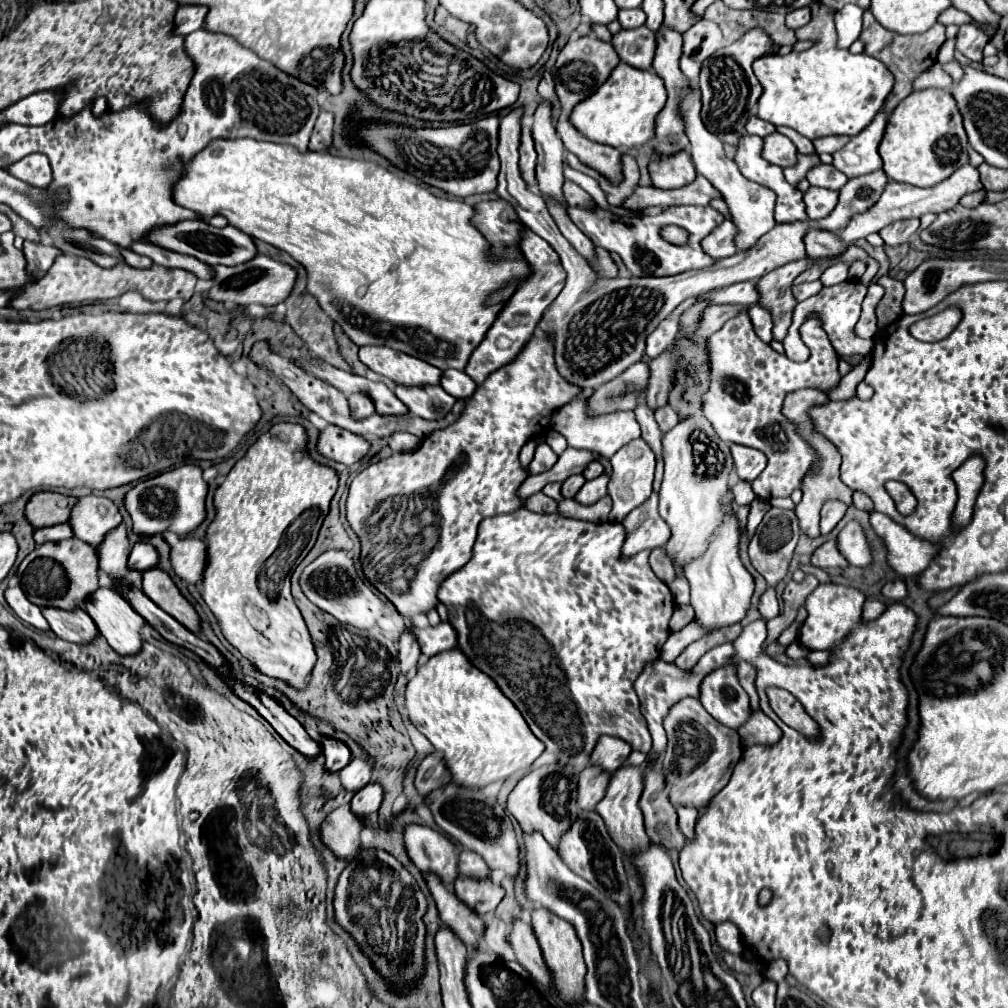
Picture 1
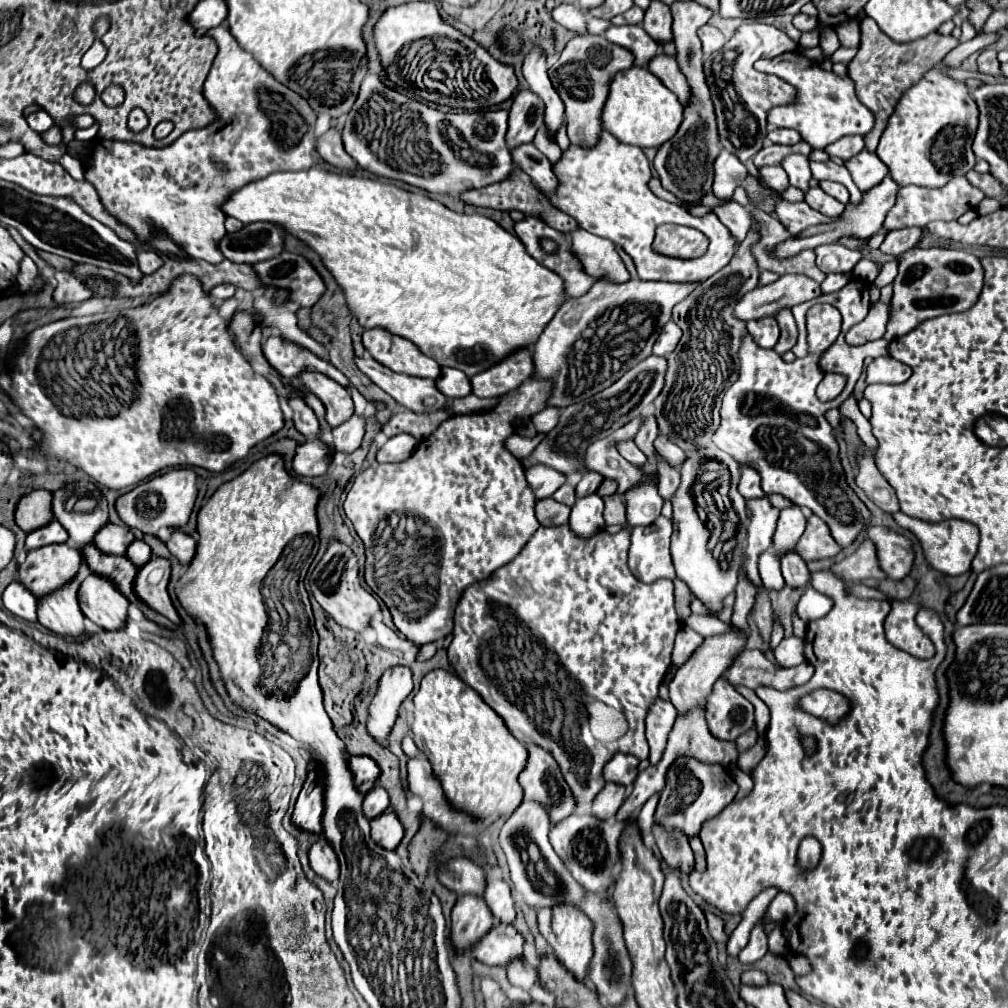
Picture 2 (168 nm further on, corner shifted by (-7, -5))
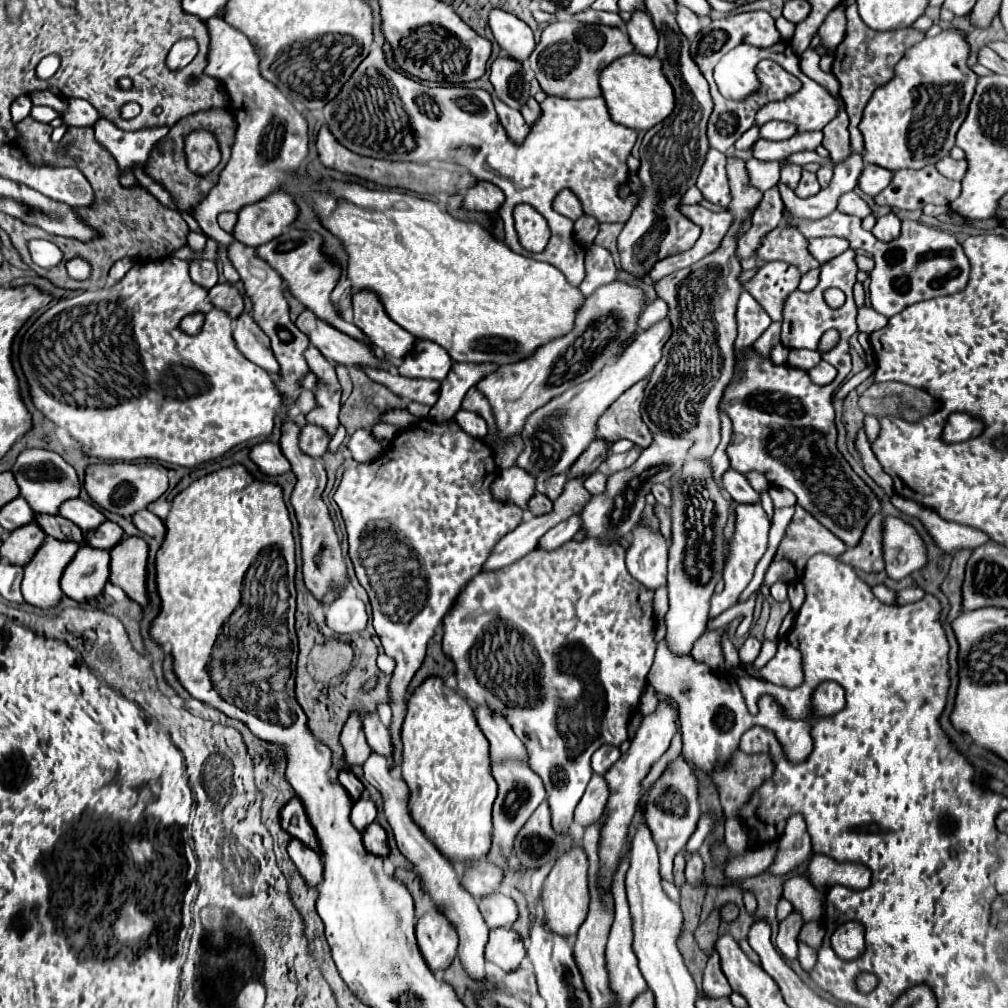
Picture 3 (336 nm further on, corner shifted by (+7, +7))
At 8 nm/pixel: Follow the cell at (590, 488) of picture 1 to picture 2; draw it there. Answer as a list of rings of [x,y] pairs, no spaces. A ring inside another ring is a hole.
[[[597,494],[577,498],[575,506],[571,508],[569,530],[579,538],[591,538],[605,528],[603,520],[603,498]]]

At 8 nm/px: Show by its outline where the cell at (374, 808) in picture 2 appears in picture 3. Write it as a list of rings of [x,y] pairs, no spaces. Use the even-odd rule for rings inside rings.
[[[363,794],[355,804],[353,804],[353,810],[351,810],[351,822],[353,826],[363,832],[367,824],[371,824],[377,816],[377,808],[375,808],[375,802],[371,800],[371,794]]]

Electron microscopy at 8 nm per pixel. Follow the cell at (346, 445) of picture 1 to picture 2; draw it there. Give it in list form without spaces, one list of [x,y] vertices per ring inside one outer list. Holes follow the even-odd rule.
[[[305,442],[297,446],[291,468],[299,476],[321,476],[329,470],[333,454],[329,456],[329,448],[323,442]]]

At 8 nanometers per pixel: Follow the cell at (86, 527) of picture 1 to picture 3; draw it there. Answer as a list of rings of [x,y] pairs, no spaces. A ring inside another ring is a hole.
[[[31,448],[19,454],[19,458],[13,464],[11,470],[17,478],[17,484],[21,488],[21,496],[29,502],[29,506],[37,514],[59,514],[61,502],[67,502],[69,498],[77,498],[81,492],[81,482],[71,464],[67,464],[57,452],[41,450],[41,448]]]

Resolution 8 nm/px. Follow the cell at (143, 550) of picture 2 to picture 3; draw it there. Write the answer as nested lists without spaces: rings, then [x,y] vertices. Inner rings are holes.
[[[105,522],[105,524],[101,524],[97,530],[93,530],[93,532],[87,532],[85,534],[85,538],[87,538],[87,542],[89,542],[89,546],[93,546],[93,548],[101,548],[101,550],[111,550],[113,546],[117,546],[117,542],[121,542],[121,538],[123,538],[123,528],[119,526],[119,524],[115,524],[115,522]]]

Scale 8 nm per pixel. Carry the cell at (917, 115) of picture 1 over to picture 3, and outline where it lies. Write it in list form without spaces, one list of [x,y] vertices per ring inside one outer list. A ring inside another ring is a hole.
[[[943,30],[933,38],[925,38],[905,52],[901,62],[895,66],[895,76],[885,86],[877,88],[865,106],[863,120],[859,130],[865,138],[865,154],[863,160],[869,164],[877,164],[891,172],[903,168],[925,168],[929,164],[937,164],[941,158],[949,156],[955,146],[955,134],[961,128],[969,102],[973,98],[973,88],[977,76],[965,64],[969,54],[969,46],[959,30]]]

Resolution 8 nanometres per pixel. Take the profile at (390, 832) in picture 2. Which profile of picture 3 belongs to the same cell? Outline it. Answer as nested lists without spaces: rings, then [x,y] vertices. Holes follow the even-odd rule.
[[[371,822],[363,830],[363,844],[373,854],[379,854],[379,856],[387,856],[389,854],[389,848],[387,848],[387,832],[377,822]]]

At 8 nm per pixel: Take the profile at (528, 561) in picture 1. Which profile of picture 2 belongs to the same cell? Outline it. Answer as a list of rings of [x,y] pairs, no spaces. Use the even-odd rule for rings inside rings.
[[[541,526],[533,538],[527,542],[527,546],[523,548],[523,552],[509,562],[507,566],[501,566],[499,570],[495,570],[495,574],[491,574],[491,578],[485,578],[485,582],[477,582],[475,586],[469,586],[463,594],[463,598],[459,600],[459,606],[455,610],[455,628],[453,628],[453,642],[449,646],[449,664],[455,668],[455,674],[467,684],[471,686],[481,698],[483,702],[487,702],[505,722],[507,730],[523,744],[537,744],[543,750],[547,750],[559,764],[563,780],[569,784],[575,804],[577,808],[589,808],[591,802],[595,800],[595,796],[603,790],[605,780],[601,776],[603,766],[609,762],[611,756],[615,756],[617,752],[623,754],[633,754],[639,760],[647,760],[647,740],[645,740],[645,716],[649,706],[655,702],[657,698],[657,688],[661,684],[661,680],[665,678],[667,670],[671,668],[671,650],[673,650],[673,642],[675,636],[681,628],[679,620],[677,620],[677,612],[675,612],[675,594],[673,594],[673,582],[667,580],[659,580],[653,584],[645,584],[639,582],[629,566],[627,566],[627,550],[629,550],[629,532],[621,530],[617,534],[607,534],[605,530],[601,530],[599,534],[595,534],[595,538],[585,538],[579,540],[579,536],[571,536],[569,526],[553,526],[553,528],[545,528]],[[591,700],[601,700],[607,706],[613,706],[617,710],[621,710],[629,722],[629,730],[623,736],[623,746],[615,744],[617,748],[609,750],[609,744],[603,744],[599,740],[593,738],[589,724],[587,724],[587,708],[585,704]]]

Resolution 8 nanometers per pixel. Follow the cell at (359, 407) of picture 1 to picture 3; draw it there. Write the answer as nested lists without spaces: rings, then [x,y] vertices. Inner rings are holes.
[[[307,424],[301,430],[301,442],[299,442],[299,446],[301,446],[301,450],[305,454],[319,458],[319,456],[323,456],[327,452],[331,440],[333,440],[331,434],[325,434],[325,430],[321,430],[319,426],[309,426]]]

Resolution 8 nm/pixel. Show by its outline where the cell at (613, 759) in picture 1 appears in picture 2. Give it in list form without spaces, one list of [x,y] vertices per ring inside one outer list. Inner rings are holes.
[[[619,752],[607,762],[603,776],[607,782],[615,782],[629,788],[637,778],[637,766],[639,766],[639,760],[635,756]]]

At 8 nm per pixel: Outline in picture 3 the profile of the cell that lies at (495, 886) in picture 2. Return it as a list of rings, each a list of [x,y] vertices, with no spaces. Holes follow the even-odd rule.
[[[501,892],[489,894],[479,900],[479,912],[483,914],[489,930],[499,926],[511,926],[517,920],[517,906],[509,896]]]

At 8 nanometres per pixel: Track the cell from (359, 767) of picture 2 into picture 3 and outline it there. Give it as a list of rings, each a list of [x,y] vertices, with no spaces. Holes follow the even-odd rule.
[[[341,768],[341,770],[339,770],[339,782],[345,786],[345,790],[347,790],[349,796],[353,798],[353,802],[361,796],[363,784],[361,784],[361,780],[359,780],[349,768]]]

